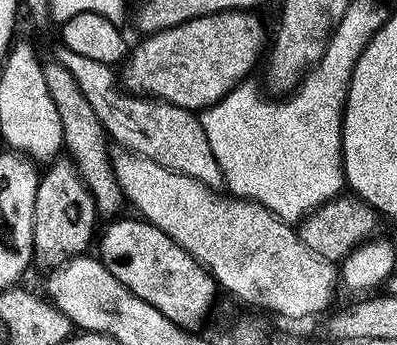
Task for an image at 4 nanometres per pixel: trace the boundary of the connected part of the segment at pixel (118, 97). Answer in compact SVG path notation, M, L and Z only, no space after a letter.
M62 43L57 47L51 53L52 60L71 71L75 83L79 83L79 91L87 95L87 103L91 103L95 115L99 115L99 123L103 123L106 134L120 148L130 149L132 153L143 155L171 171L187 175L211 190L220 190L225 185L225 176L211 151L211 143L207 143L207 131L203 131L200 116L196 112L128 92L123 88L112 64L79 55Z

